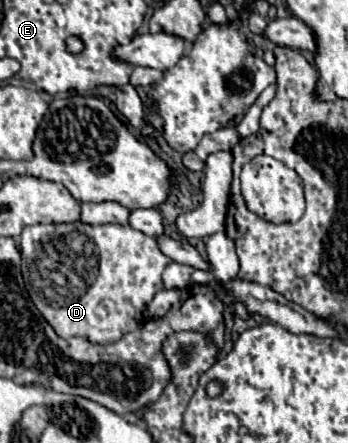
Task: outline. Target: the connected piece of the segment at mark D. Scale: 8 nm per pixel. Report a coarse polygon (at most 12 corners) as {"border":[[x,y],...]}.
{"border":[[30,225],[30,299],[62,337],[118,341],[170,259],[130,225]]}

